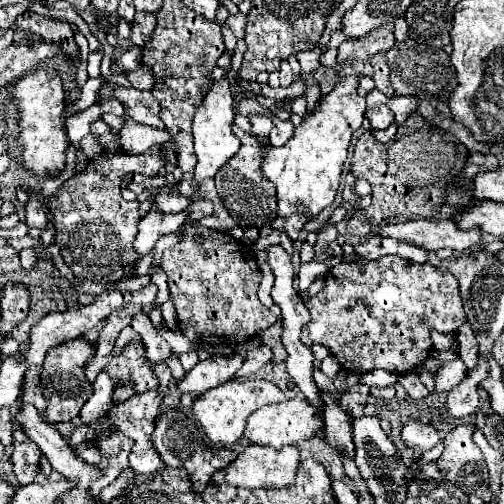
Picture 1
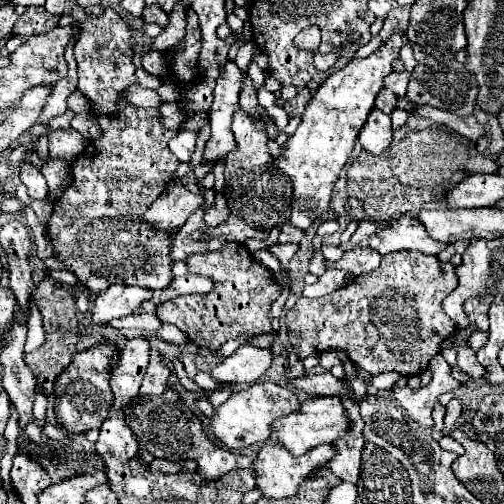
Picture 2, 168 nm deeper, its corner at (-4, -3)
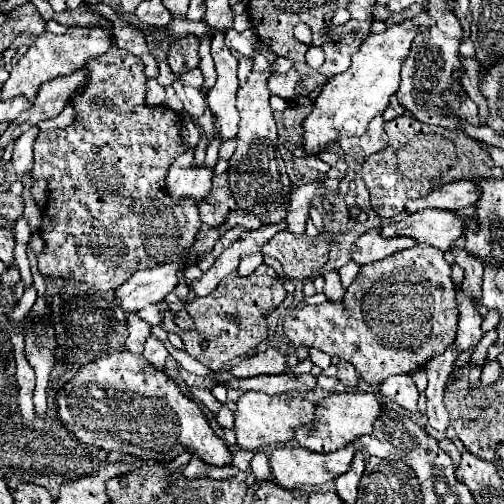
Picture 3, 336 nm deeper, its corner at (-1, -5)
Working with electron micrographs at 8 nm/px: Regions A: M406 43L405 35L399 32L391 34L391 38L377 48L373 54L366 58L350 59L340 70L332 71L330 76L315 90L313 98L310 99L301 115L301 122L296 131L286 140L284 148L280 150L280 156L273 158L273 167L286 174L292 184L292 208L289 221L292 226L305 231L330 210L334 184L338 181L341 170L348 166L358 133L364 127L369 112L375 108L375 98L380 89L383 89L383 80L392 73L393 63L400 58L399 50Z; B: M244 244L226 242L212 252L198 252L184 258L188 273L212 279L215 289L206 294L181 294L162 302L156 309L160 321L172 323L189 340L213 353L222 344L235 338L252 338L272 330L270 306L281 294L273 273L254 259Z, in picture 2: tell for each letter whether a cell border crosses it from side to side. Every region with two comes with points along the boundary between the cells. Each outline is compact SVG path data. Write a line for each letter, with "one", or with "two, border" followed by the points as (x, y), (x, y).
A: one
B: one

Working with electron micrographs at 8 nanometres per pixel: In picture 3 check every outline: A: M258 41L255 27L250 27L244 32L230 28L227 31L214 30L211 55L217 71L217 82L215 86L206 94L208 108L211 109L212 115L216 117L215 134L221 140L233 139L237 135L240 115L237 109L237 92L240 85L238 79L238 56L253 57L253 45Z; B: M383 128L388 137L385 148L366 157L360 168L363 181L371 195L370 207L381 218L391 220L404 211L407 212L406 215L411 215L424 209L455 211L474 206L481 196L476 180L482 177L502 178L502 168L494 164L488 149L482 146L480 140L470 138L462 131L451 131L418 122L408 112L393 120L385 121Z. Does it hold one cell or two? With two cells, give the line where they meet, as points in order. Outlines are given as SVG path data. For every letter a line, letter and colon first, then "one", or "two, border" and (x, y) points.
A: two, border (225, 31), (224, 43), (237, 56)
B: two, border (475, 181), (472, 178), (448, 181), (424, 196), (411, 198), (404, 205), (404, 210)

